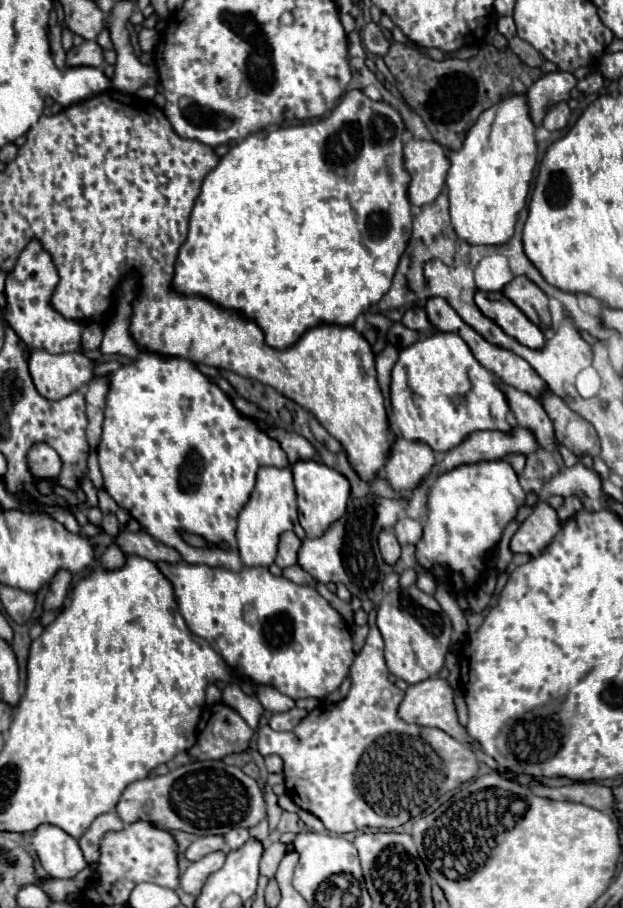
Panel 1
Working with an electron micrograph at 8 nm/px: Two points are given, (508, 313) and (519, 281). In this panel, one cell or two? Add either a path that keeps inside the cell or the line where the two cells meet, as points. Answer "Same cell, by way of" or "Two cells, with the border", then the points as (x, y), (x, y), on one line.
Two cells, with the border (502, 291), (502, 294), (509, 298), (516, 306), (519, 306), (520, 310), (533, 323), (536, 323), (536, 326), (543, 329)

